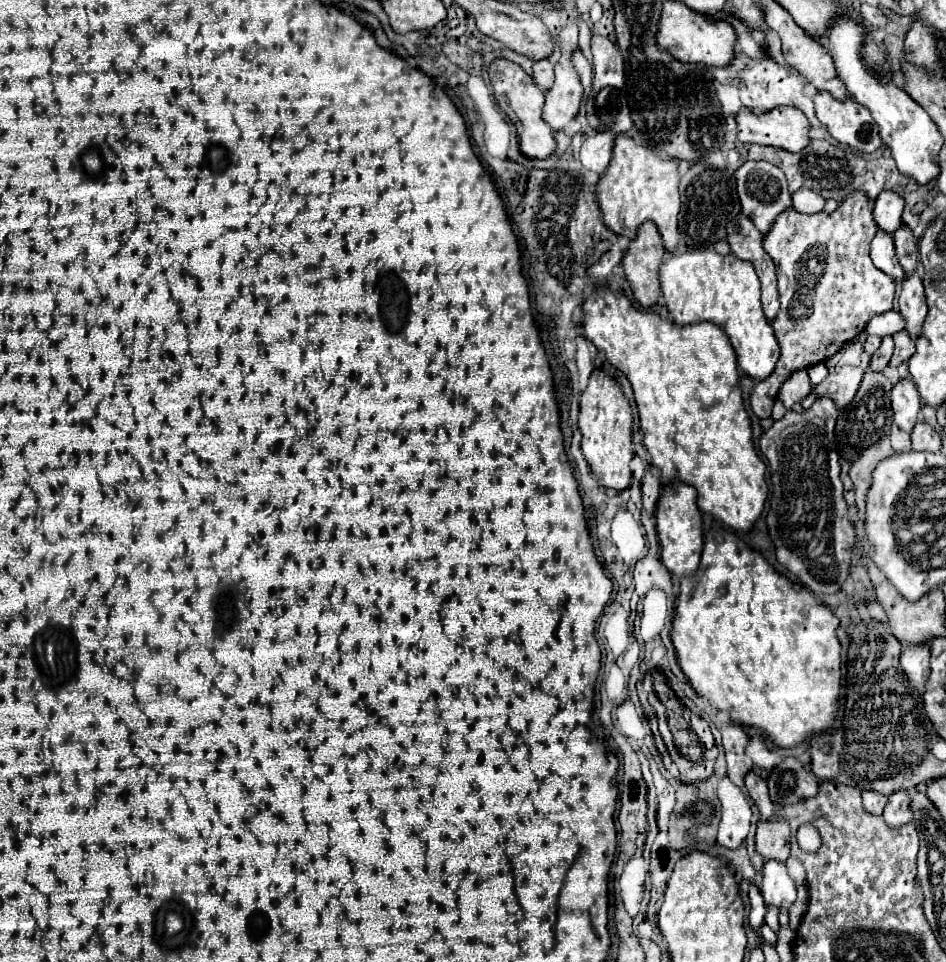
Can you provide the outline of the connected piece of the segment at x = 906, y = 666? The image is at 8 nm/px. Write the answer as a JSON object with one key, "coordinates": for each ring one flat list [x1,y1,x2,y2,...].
{"coordinates":[[912,645,906,647,900,655,900,665,906,671,908,679,912,681,912,685,922,691,928,677,930,677,930,649,928,645]]}

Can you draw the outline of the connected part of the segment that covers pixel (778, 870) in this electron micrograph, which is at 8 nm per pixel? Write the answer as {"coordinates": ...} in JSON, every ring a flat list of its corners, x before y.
{"coordinates":[[766,861,764,869,764,883,760,887,760,893,764,897,766,907,776,907,780,909,790,909,794,899,796,899,796,887,794,881,790,879,784,863,778,861]]}

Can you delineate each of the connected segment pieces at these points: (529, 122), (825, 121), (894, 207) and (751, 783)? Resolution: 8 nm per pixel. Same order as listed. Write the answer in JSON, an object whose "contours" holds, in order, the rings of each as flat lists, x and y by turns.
{"contours":[[[494,59,490,63,490,83,496,93,498,105,510,113,512,121,518,127,518,137,520,137,520,149,526,157,534,159,546,159,556,151,556,139,554,131,542,121,542,105,544,105,544,93,542,89,534,83,534,79,524,73,516,63,508,59]],[[822,91,814,97,814,111,818,121,838,143,848,145,858,153,874,153,882,147,880,133,868,109,854,99,838,101]],[[884,191,876,199,874,221,882,231,894,233,902,225,902,209,904,209,904,199,892,191]],[[748,773,748,777,746,777,746,789,748,789,752,801,756,803,756,807,760,809,762,819,768,821,776,809,774,809,774,803,770,801,766,781,762,777,758,777,756,773]]]}

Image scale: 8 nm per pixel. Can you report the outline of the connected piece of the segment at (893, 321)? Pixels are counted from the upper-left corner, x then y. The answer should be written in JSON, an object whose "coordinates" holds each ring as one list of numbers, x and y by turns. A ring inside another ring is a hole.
{"coordinates":[[890,310,882,315,872,317,872,321,868,321,866,325,866,335,878,335,884,337,893,335,905,329,905,321,899,312]]}

